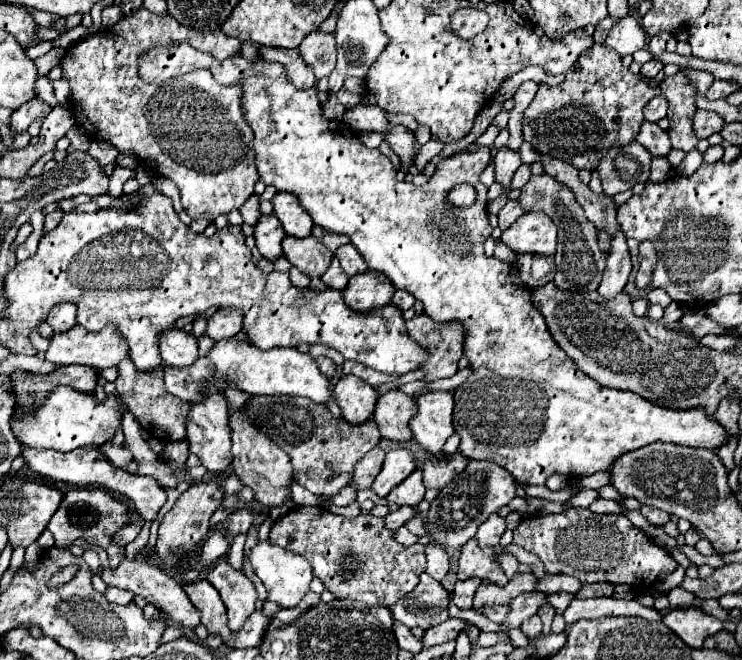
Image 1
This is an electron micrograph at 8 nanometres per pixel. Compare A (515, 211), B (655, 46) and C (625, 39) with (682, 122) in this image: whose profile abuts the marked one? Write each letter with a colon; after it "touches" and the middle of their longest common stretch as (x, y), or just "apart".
A: apart
B: apart
C: apart

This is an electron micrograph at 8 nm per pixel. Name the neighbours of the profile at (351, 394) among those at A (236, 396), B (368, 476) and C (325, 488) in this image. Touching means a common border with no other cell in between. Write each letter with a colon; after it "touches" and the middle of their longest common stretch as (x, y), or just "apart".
A: apart
B: apart
C: touches (354, 424)

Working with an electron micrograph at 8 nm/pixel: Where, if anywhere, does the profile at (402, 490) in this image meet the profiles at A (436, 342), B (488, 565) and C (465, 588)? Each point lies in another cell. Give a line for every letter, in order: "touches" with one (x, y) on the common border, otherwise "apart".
A: apart
B: apart
C: apart

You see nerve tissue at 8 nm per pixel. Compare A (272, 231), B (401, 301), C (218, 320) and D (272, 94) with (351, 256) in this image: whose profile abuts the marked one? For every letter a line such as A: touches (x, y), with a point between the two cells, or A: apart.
A: apart
B: apart
C: apart
D: touches (360, 254)

